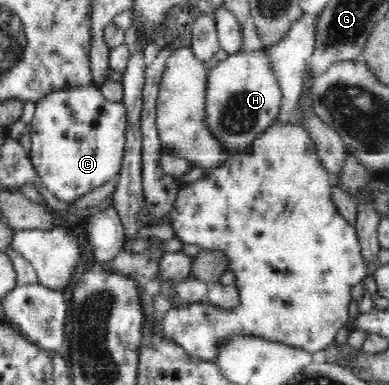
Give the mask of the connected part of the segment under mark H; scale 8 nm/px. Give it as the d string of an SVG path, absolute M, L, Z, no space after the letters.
M264 49L228 54L214 66L209 69L209 98L204 107L204 118L212 135L224 143L228 153L239 153L247 150L250 143L277 120L283 101L280 80L273 71L272 59Z

